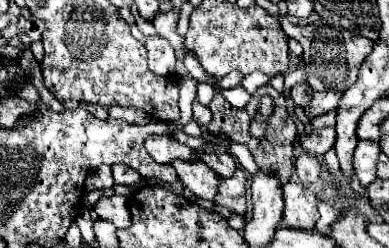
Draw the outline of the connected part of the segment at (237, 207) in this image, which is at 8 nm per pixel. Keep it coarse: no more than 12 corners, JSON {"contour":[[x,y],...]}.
{"contour":[[220,176],[214,202],[246,212],[246,176]]}

